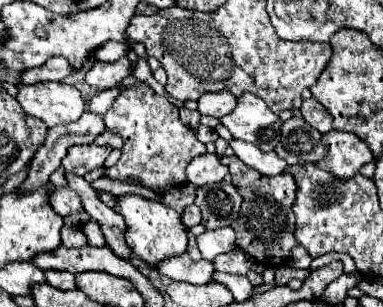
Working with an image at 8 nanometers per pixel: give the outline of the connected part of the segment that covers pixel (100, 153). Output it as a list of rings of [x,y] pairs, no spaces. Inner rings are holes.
[[[97,144],[71,146],[67,156],[63,158],[63,168],[73,174],[85,176],[87,172],[103,166],[109,152],[111,152],[111,146],[97,146]]]

